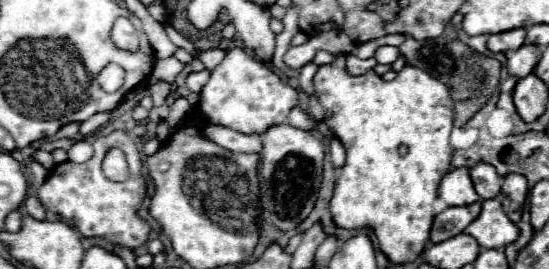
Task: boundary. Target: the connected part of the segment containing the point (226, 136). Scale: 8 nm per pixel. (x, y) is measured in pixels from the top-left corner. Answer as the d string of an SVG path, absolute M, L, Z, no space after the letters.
M205 126L205 136L213 142L217 142L219 146L231 150L231 152L241 152L241 154L251 154L251 152L261 152L261 134L243 134L243 132L235 132L231 128L223 128L223 126Z

